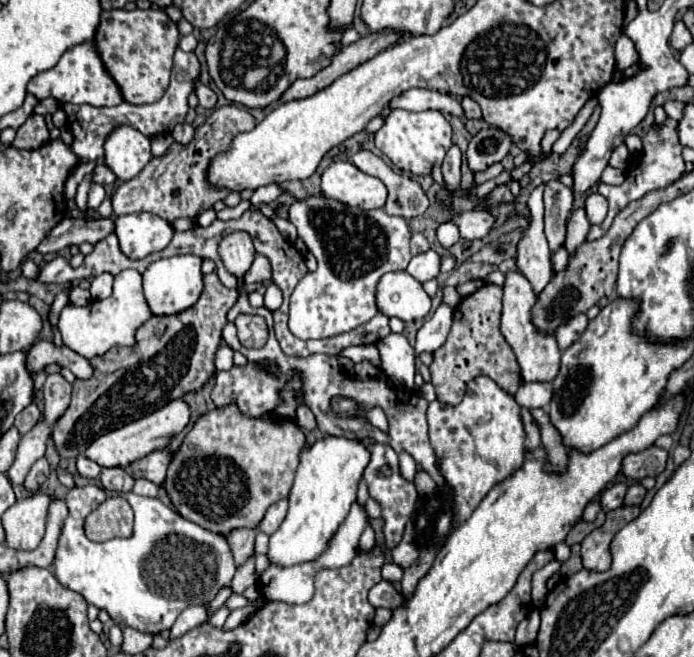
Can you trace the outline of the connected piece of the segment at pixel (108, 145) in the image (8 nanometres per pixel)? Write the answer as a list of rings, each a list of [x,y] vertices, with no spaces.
[[[118,125],[104,141],[104,163],[120,181],[136,177],[150,159],[150,139],[130,125]]]

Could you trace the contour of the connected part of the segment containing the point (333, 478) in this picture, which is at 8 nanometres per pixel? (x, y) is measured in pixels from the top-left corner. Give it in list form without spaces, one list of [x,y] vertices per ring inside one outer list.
[[[324,437],[302,451],[294,487],[288,497],[288,515],[280,529],[270,535],[268,561],[272,565],[290,567],[296,563],[314,561],[326,551],[330,539],[346,519],[350,505],[356,501],[358,481],[368,461],[370,453],[366,451],[364,443],[344,437]]]

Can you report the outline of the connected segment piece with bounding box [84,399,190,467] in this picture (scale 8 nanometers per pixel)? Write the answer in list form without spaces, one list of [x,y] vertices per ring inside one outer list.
[[[176,399],[168,405],[164,405],[162,409],[138,419],[138,421],[132,421],[120,429],[114,429],[114,431],[108,431],[104,435],[100,435],[98,439],[94,439],[84,455],[88,459],[92,459],[94,463],[98,463],[100,467],[126,467],[138,459],[142,459],[144,455],[156,451],[156,449],[162,449],[170,437],[178,435],[190,421],[190,409],[188,405],[182,401],[182,399]]]

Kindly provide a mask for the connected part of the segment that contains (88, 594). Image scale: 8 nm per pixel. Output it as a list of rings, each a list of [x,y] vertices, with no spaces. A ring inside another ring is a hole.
[[[96,485],[68,491],[66,503],[70,515],[64,523],[54,559],[54,575],[58,575],[64,587],[78,591],[88,603],[108,611],[114,623],[124,623],[142,633],[156,635],[170,629],[188,605],[206,605],[222,587],[230,585],[236,567],[226,539],[182,519],[156,497],[140,497],[136,493],[124,495],[134,509],[132,537],[110,539],[106,543],[88,541],[84,535],[86,515],[94,509],[94,503],[102,503],[112,495],[112,491]]]

